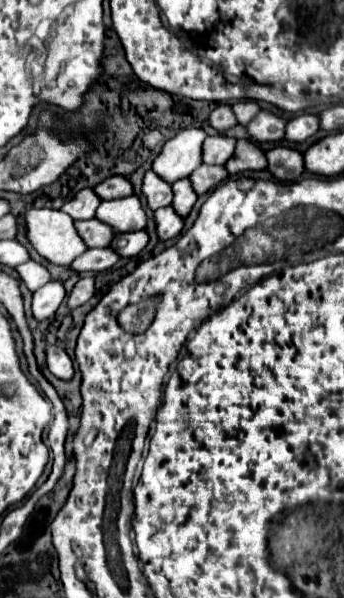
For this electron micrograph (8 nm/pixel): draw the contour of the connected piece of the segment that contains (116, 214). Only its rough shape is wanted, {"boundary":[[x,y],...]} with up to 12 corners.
{"boundary":[[139,197],[101,201],[95,217],[115,233],[145,229]]}

